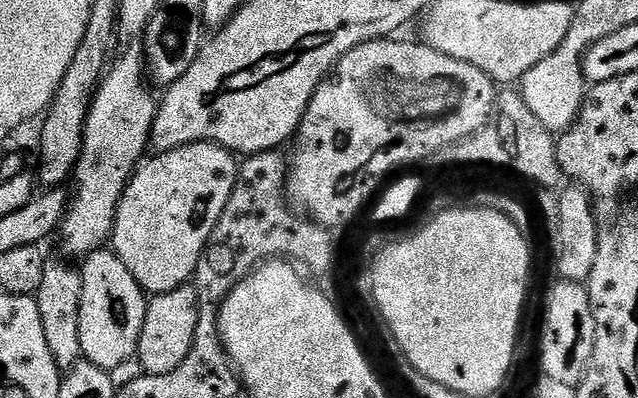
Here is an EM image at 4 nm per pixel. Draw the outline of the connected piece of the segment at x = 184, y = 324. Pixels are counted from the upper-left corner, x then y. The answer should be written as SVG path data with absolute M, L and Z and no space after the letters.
M194 285L178 286L173 288L173 292L154 295L147 303L145 324L141 324L137 351L137 359L143 366L143 373L165 376L165 372L173 372L173 368L179 367L185 361L185 356L189 356L189 348L193 348L198 319L199 297Z

